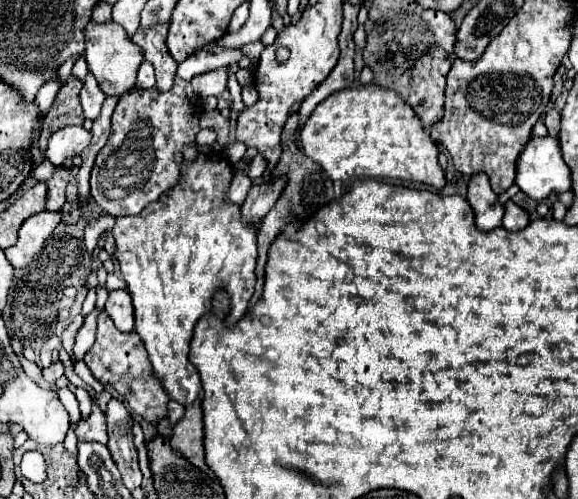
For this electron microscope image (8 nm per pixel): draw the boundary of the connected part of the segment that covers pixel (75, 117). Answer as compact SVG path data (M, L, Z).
M69 77L67 85L63 85L49 109L49 113L43 119L43 127L41 127L41 137L39 137L39 147L41 151L47 149L47 139L59 131L61 127L67 125L83 125L83 109L79 103L79 91L81 91L83 83L81 79Z

